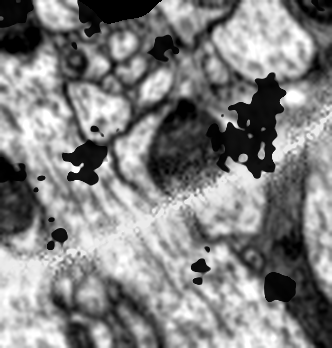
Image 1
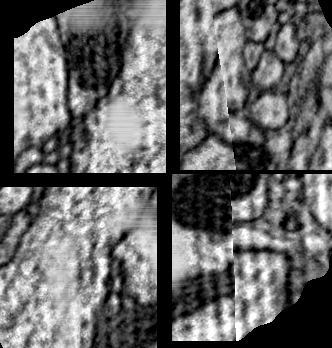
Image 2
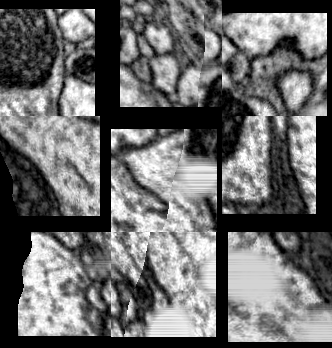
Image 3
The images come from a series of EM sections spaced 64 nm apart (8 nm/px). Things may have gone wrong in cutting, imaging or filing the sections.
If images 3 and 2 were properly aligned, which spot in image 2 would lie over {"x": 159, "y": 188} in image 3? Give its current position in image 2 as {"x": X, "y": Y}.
{"x": 191, "y": 165}

